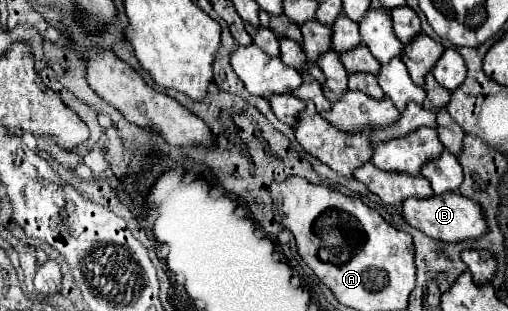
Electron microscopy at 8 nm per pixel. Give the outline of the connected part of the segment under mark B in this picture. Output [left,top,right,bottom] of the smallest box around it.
[401,191,487,241]

